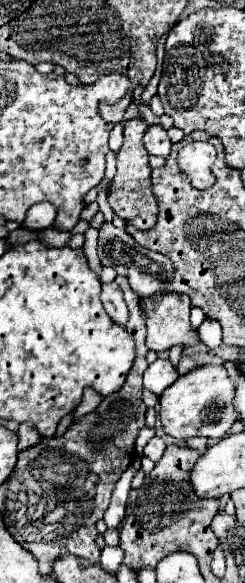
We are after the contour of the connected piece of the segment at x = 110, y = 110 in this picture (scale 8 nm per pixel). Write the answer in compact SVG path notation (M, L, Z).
M132 91L124 97L122 105L116 105L116 107L98 107L100 117L102 117L106 123L116 123L116 121L120 121L122 115L124 115L124 111L126 111L126 107L130 105L130 99L132 99Z

